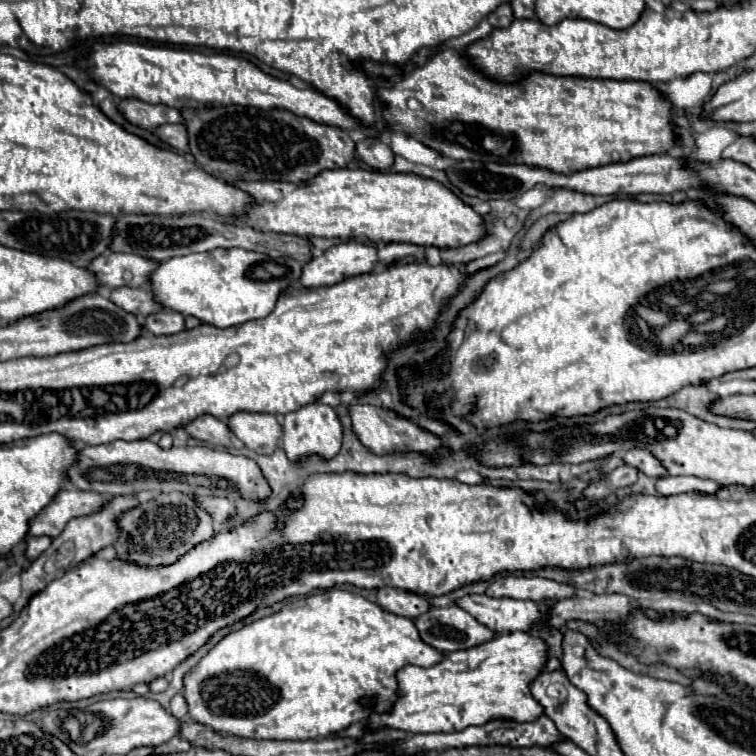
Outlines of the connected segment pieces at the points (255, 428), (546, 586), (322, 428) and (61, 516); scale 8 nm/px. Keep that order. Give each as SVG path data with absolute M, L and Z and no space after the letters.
M239 411L227 419L229 429L255 453L273 453L281 437L281 425L271 413Z
M505 575L489 583L485 594L489 597L511 597L511 599L565 599L571 597L575 589L571 585L555 583L541 577L525 575Z
M315 401L315 403L309 403L309 405L285 415L283 449L293 463L297 463L303 457L309 457L309 455L317 455L323 461L329 461L339 453L341 443L343 443L343 427L341 427L341 421L333 407Z
M65 489L55 497L55 501L49 507L45 507L31 521L29 537L47 535L47 537L55 539L63 531L63 527L69 519L93 513L99 505L103 505L103 501L105 501L105 497L97 495L97 493Z

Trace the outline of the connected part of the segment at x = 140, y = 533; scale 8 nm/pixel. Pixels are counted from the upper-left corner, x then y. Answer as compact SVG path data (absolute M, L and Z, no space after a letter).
M179 491L157 493L153 499L133 507L133 511L125 511L117 525L121 527L121 535L115 543L117 559L137 563L139 567L175 563L177 559L181 559L181 555L197 547L197 543L209 541L215 535L213 517L207 511L201 511L201 507L197 507L197 501L193 501L191 495Z

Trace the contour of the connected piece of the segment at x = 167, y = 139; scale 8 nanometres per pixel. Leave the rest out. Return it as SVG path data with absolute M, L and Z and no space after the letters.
M177 123L177 125L161 125L161 127L155 129L155 135L163 143L171 145L173 149L183 151L183 153L187 151L187 129L185 129L185 125L181 125L181 123Z

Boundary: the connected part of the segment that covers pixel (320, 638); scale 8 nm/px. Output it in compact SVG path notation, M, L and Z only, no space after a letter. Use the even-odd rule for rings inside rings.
M332 588L287 601L281 611L225 635L185 675L183 697L189 707L189 717L219 733L251 739L307 741L339 733L351 723L363 721L367 711L359 703L359 697L377 697L375 709L389 711L397 691L395 673L405 665L433 665L441 661L441 657L439 651L421 643L411 619L387 613L351 591ZM225 673L227 681L209 681Z

